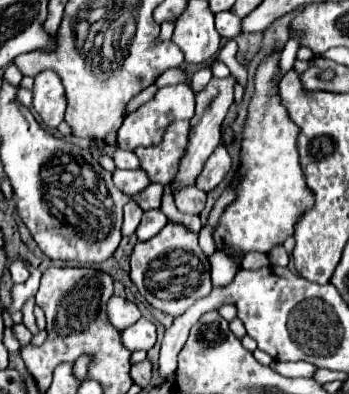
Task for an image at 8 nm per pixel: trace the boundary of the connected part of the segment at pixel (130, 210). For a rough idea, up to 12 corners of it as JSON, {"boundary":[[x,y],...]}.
{"boundary":[[137,203],[125,205],[123,235],[133,235],[143,209]]}

